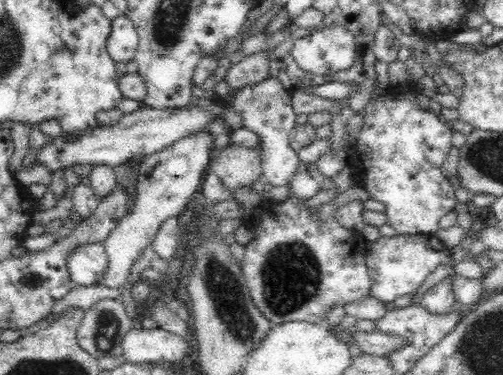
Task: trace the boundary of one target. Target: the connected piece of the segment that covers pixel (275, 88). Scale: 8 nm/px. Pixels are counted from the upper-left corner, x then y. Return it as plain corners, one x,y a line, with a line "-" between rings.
270,77
253,83
248,90
231,91
224,80
214,89
218,94
219,101
228,98
235,112
242,116
243,125
258,136
259,144
256,148
261,159
264,183
274,187
290,187
290,181
292,181
298,165
302,162
299,158
299,152
290,146
290,140
288,140
290,131
297,124
296,114
292,110
290,91
284,89
284,86
277,79

